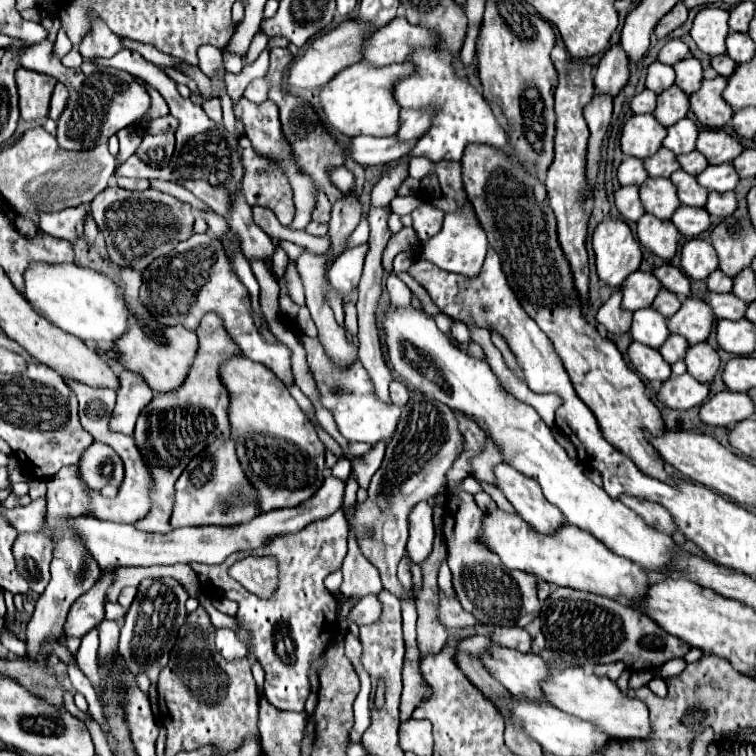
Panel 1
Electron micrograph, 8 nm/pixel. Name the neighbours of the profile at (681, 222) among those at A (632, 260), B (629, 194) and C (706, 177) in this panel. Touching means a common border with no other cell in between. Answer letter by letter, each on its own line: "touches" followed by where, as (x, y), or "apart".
A: apart
B: apart
C: apart

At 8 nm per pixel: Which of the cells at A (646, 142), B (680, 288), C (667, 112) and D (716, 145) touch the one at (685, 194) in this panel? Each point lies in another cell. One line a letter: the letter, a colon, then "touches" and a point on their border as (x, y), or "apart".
A: apart
B: apart
C: apart
D: apart

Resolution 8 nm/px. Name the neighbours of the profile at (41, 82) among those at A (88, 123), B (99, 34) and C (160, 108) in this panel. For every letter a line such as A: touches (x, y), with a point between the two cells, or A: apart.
A: touches (40, 72)
B: apart
C: apart

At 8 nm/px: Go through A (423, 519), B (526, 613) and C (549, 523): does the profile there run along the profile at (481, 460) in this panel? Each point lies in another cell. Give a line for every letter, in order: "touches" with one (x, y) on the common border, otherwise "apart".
A: apart
B: touches (476, 453)
C: touches (494, 473)

